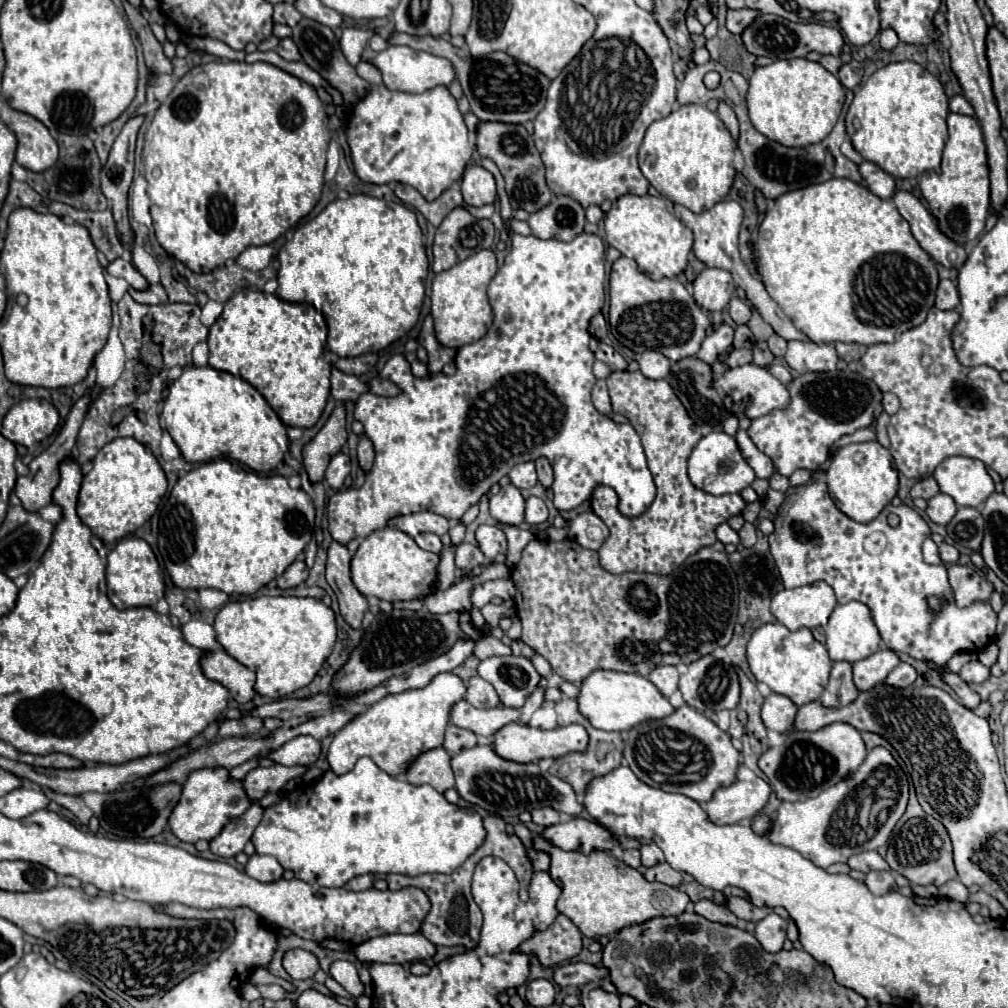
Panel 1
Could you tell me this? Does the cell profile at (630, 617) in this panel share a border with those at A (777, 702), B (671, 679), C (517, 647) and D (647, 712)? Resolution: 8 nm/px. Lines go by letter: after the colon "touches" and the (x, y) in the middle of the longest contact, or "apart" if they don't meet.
A: apart
B: touches (661, 665)
C: touches (528, 645)
D: touches (614, 671)

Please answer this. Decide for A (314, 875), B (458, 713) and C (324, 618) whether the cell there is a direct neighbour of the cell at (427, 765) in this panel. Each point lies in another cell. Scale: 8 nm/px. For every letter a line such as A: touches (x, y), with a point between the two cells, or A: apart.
A: touches (422, 784)
B: apart
C: apart

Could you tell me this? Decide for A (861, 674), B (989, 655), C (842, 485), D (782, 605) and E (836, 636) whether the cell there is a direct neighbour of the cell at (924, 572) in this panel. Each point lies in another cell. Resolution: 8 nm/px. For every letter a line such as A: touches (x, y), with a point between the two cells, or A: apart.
A: touches (890, 648)
B: touches (985, 647)
C: touches (851, 517)
D: touches (813, 583)
E: touches (870, 613)

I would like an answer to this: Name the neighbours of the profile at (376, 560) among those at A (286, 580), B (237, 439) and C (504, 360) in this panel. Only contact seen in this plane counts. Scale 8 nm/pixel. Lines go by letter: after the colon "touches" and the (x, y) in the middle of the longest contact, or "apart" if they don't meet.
A: apart
B: apart
C: touches (374, 531)

